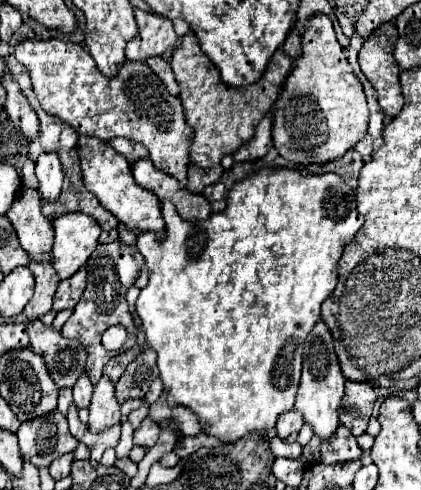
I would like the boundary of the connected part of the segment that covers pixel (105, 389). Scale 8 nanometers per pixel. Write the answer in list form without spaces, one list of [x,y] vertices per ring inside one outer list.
[[[102,376],[100,382],[94,386],[94,396],[88,410],[90,432],[102,432],[104,428],[120,424],[120,404],[116,400],[114,384],[110,382],[110,378]]]

